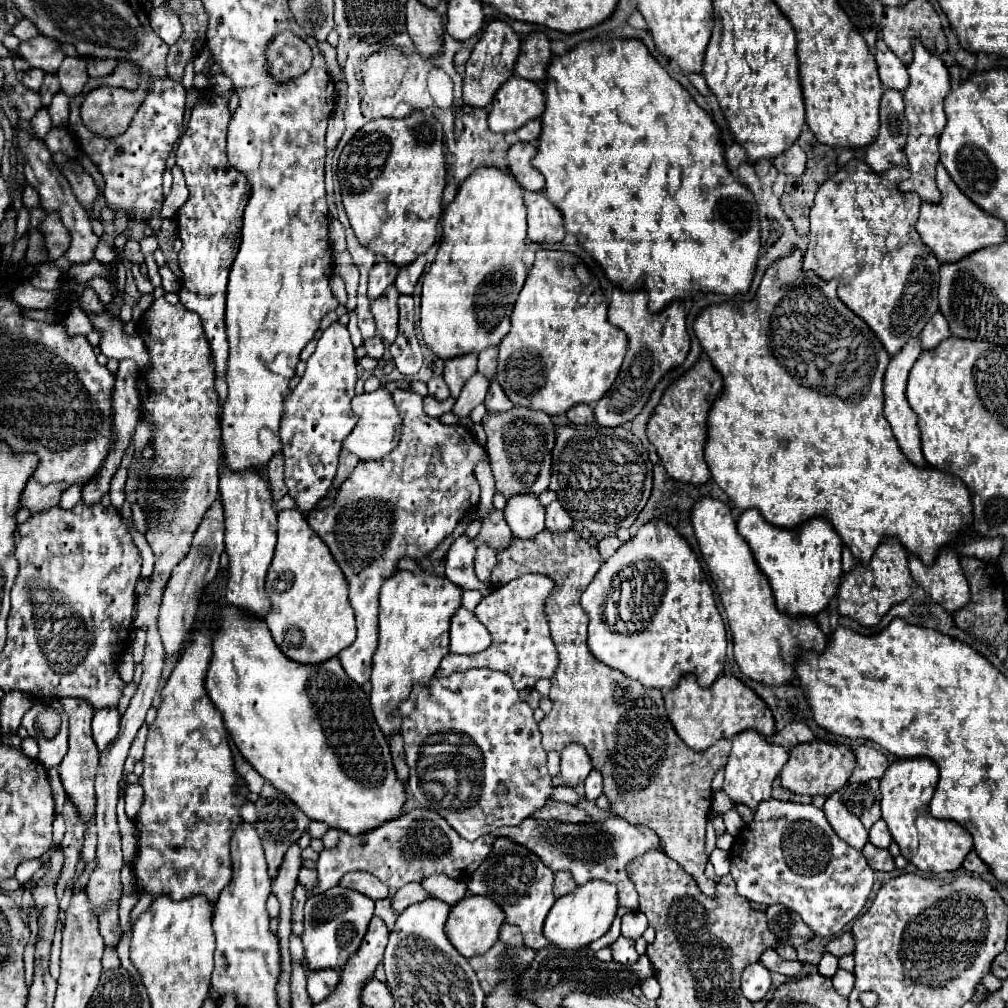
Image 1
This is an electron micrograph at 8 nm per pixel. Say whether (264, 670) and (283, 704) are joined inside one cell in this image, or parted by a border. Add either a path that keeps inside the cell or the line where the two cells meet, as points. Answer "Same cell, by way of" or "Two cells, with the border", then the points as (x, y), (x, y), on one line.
Same cell, by way of (271, 687)

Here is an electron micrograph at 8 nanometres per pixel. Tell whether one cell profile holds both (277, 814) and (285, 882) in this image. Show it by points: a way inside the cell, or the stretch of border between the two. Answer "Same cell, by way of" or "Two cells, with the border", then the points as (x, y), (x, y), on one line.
Two cells, with the border (272, 879), (277, 875), (277, 870), (289, 846), (297, 843)

